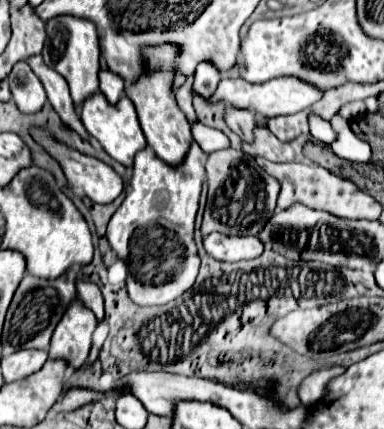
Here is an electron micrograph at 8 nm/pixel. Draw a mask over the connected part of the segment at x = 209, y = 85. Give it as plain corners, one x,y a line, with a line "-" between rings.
205,60
197,66
195,72
195,82
193,82
193,92
201,94
201,96
211,96
211,92
215,92
219,80
221,80
221,70
211,62

